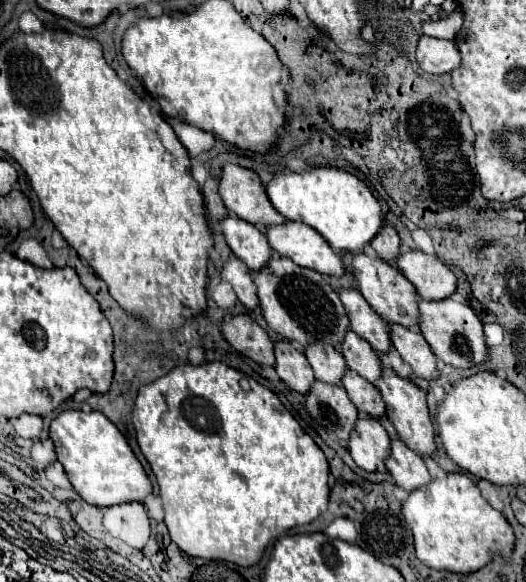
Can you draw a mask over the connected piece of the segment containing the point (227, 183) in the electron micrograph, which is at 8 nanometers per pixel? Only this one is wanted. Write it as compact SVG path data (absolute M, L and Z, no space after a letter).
M223 164L219 196L231 214L255 226L285 222L285 218L269 206L269 198L265 198L265 188L259 176L239 164Z

